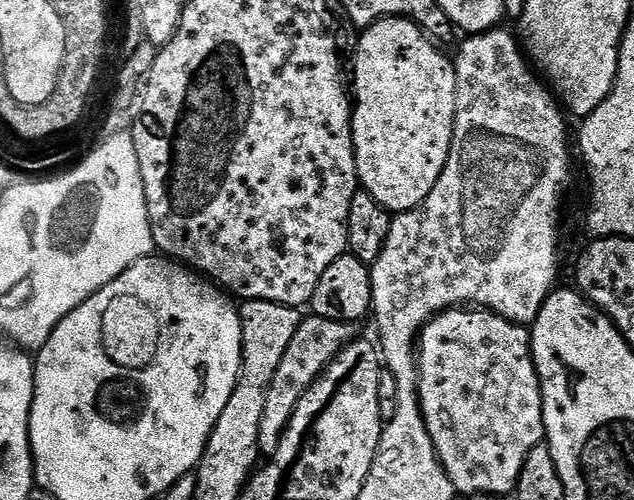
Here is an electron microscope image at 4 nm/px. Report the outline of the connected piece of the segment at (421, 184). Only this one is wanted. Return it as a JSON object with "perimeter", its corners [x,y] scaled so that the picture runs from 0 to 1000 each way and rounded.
{"perimeter":[[[614,32],[606,40],[596,40],[595,46],[584,50],[566,72],[571,74],[565,80],[565,106],[558,112],[558,168],[555,160],[558,306],[562,308],[562,332],[565,334],[565,364],[574,382],[587,388],[587,396],[593,396],[593,404],[599,404],[599,412],[607,416],[610,424],[617,428],[647,424],[653,416],[661,416],[669,400],[681,388],[681,380],[710,314],[710,294],[716,282],[716,246],[722,226],[722,158],[716,138],[716,120],[711,114],[703,114],[691,98],[696,94],[680,74],[674,72],[653,42],[644,40],[637,32]]]}

